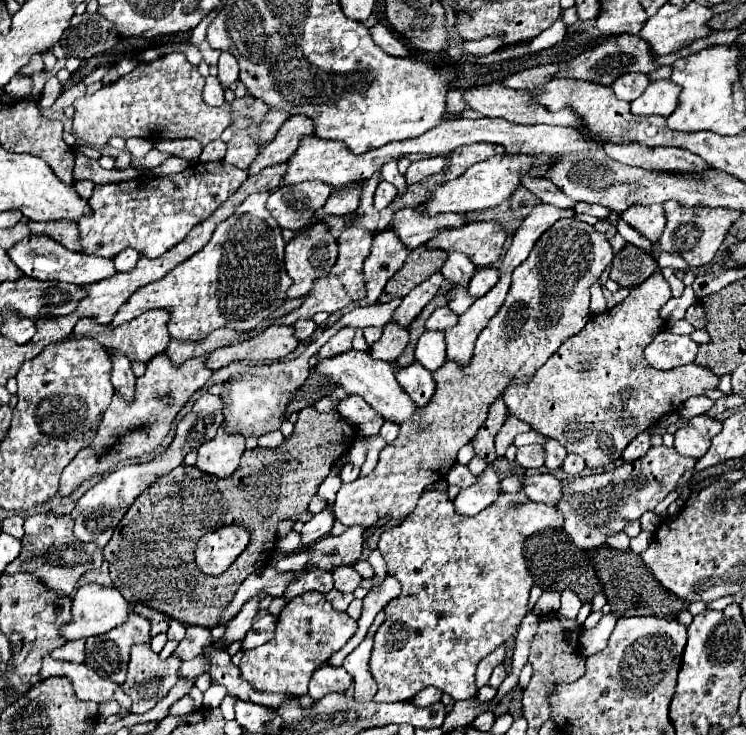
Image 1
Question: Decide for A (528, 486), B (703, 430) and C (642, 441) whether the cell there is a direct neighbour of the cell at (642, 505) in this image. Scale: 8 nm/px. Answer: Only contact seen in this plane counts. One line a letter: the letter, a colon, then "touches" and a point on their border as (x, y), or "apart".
A: touches (562, 492)
B: touches (683, 455)
C: touches (639, 458)

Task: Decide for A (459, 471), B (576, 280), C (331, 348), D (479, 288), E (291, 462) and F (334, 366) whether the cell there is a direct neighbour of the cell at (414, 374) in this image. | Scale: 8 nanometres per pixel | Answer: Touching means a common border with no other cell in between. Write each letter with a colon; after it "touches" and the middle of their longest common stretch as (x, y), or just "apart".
A: apart
B: touches (434, 393)
C: apart
D: apart
E: apart
F: touches (405, 391)

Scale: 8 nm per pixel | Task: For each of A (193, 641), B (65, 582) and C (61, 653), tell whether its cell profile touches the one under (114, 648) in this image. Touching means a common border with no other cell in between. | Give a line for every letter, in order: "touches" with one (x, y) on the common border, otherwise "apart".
A: apart
B: apart
C: touches (84, 650)

